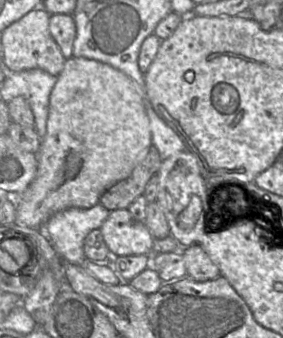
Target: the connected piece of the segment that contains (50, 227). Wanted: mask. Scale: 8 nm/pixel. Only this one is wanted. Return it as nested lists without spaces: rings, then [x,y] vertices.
[[[100,203],[87,209],[65,209],[47,220],[43,232],[63,260],[82,265],[86,260],[84,239],[92,230],[100,229],[109,213]]]

